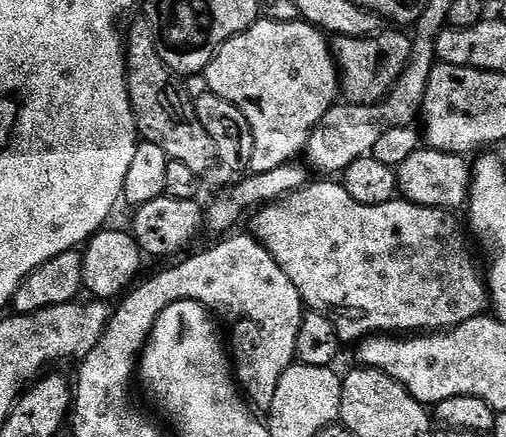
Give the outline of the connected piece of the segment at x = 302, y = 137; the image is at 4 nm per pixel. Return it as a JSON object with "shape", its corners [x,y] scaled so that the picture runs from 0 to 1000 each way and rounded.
{"shape":[[[522,41],[508,43],[486,73],[457,87],[425,124],[425,133],[407,151],[401,167],[411,208],[449,224],[472,243],[472,261],[488,270],[488,288],[500,309],[500,341],[492,364],[490,391],[534,394],[551,380],[573,373],[579,357],[601,341],[611,320],[611,304],[670,229],[670,167],[644,76],[615,62],[601,46],[575,50],[536,50]]]}

